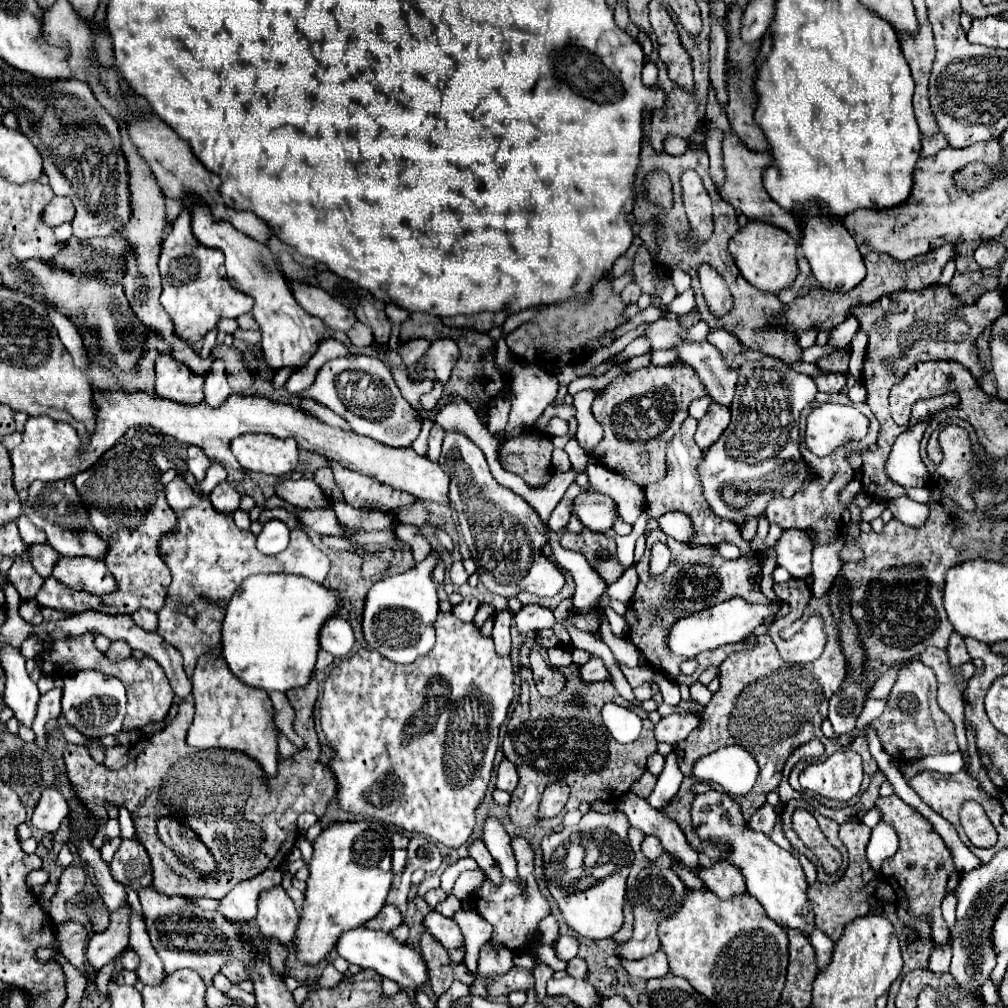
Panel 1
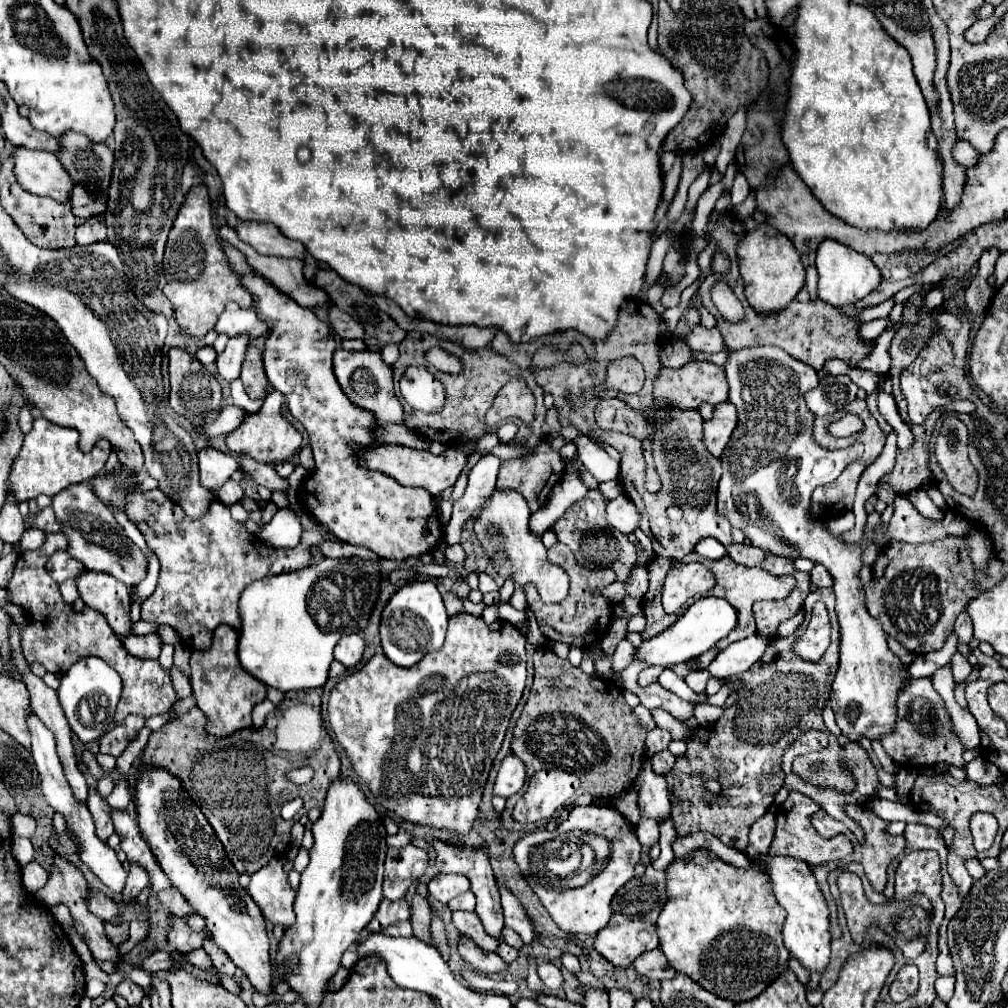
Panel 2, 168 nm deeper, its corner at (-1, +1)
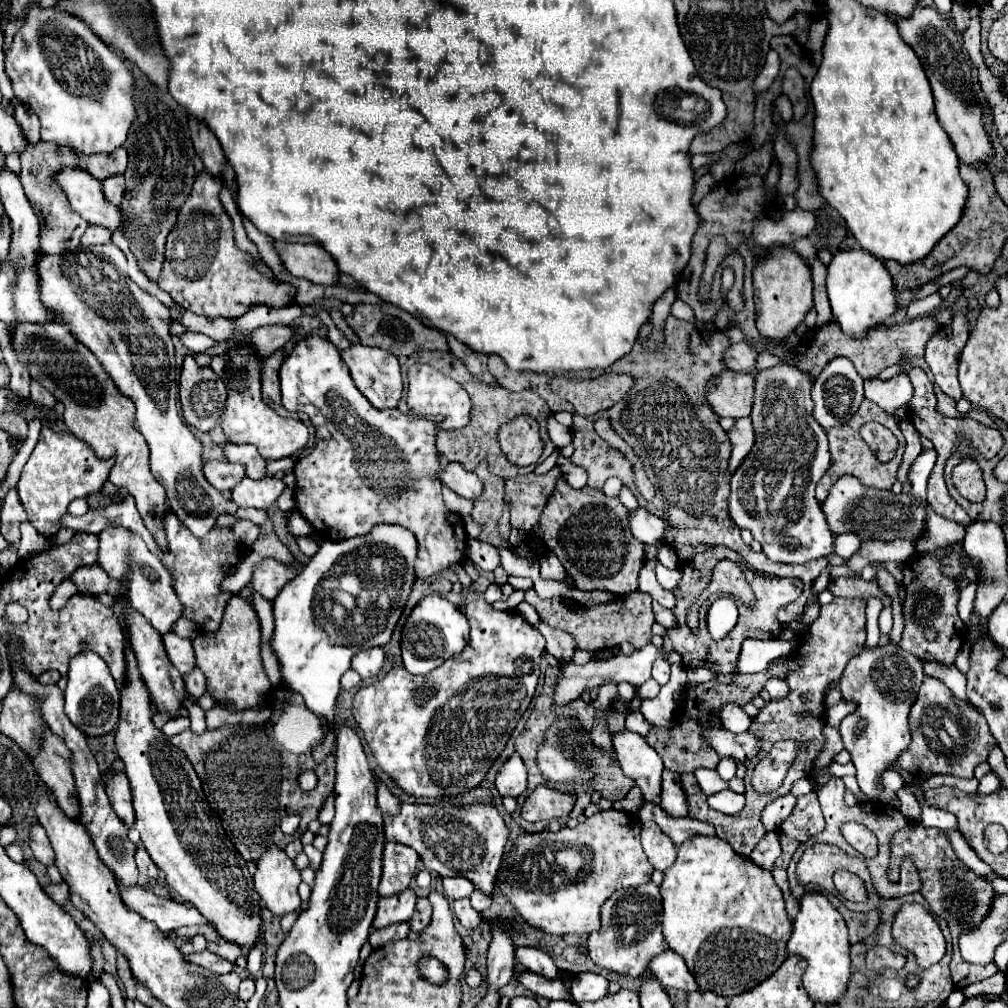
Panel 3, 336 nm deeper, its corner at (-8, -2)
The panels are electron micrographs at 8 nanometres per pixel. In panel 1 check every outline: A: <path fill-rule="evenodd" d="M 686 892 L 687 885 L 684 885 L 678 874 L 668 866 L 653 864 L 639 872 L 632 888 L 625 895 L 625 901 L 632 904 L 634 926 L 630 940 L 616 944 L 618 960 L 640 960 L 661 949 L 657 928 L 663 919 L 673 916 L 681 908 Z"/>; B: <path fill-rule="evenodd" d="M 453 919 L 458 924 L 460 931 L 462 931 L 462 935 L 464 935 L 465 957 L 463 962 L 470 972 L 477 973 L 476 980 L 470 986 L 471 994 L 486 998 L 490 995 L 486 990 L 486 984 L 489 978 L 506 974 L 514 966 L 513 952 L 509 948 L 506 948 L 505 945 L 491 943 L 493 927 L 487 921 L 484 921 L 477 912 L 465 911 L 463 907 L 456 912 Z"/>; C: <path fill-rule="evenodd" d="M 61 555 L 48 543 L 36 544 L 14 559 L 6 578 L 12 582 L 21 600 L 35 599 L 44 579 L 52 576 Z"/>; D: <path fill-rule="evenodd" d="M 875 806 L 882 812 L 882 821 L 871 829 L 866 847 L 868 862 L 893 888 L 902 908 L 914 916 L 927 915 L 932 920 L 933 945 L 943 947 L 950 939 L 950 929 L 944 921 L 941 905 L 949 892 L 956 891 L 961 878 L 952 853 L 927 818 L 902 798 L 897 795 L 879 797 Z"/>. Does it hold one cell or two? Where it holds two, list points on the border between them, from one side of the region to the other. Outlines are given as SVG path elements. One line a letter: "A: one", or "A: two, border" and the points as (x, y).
A: one
B: two, border (490, 941), (488, 940), (479, 949), (476, 966), (477, 972)
C: two, border (28, 550), (27, 555), (31, 565), (44, 578)
D: two, border (882, 821), (888, 822), (897, 833), (898, 846), (897, 850), (880, 865), (880, 870)

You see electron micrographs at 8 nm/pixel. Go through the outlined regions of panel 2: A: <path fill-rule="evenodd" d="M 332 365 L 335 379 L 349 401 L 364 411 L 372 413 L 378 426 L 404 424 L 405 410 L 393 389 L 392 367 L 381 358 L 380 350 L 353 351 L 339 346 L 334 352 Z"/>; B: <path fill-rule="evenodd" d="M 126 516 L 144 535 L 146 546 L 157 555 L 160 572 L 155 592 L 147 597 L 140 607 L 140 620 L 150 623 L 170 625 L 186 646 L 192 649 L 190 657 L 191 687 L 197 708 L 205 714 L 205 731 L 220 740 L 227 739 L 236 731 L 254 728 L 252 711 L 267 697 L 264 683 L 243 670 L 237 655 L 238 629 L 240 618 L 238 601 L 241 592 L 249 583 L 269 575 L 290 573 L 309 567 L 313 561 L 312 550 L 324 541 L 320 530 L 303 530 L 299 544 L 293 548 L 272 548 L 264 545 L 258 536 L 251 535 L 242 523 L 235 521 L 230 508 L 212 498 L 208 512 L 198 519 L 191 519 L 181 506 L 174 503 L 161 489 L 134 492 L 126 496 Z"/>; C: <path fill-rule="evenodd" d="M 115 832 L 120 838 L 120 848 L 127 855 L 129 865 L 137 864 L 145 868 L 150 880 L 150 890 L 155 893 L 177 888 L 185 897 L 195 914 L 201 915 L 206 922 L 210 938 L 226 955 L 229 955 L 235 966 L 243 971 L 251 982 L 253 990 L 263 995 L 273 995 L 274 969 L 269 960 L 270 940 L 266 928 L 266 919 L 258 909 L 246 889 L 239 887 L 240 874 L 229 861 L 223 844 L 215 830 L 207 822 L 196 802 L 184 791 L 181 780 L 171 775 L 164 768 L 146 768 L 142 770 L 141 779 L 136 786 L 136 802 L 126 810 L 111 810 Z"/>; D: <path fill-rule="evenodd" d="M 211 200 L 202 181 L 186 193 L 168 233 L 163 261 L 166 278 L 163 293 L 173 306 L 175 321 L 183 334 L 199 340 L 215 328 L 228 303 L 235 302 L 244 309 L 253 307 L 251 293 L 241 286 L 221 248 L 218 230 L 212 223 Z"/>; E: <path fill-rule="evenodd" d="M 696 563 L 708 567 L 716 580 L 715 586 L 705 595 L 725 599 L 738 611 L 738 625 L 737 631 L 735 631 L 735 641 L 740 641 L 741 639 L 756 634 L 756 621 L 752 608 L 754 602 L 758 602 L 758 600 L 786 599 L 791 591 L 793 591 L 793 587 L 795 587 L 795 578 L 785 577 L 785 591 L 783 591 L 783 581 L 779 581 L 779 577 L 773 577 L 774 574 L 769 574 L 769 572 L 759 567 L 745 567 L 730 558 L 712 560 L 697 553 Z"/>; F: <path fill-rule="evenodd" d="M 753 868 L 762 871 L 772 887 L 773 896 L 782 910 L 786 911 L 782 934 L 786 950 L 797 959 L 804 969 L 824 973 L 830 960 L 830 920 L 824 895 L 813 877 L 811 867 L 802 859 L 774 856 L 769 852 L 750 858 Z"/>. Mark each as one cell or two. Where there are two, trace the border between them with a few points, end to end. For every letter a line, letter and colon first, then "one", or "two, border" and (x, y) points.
A: one
B: two, border (237, 630), (222, 623), (213, 632), (210, 644), (205, 649), (192, 650)
C: two, border (134, 806), (135, 820), (141, 835), (160, 869), (174, 886)
D: one
E: one
F: one

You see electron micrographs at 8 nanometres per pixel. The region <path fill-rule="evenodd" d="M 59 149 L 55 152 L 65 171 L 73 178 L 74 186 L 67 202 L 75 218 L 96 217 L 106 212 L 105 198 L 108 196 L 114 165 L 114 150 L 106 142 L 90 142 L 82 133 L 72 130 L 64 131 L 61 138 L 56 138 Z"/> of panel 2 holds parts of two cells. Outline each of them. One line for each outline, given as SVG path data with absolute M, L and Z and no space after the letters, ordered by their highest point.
M72 130L64 131L61 138L56 138L56 141L59 149L55 152L55 156L58 156L65 171L68 171L73 178L74 186L80 185L93 195L106 198L112 183L114 165L114 150L111 143L109 141L90 142L84 134Z
M80 185L73 186L67 204L75 218L96 217L106 212L105 197L95 196Z

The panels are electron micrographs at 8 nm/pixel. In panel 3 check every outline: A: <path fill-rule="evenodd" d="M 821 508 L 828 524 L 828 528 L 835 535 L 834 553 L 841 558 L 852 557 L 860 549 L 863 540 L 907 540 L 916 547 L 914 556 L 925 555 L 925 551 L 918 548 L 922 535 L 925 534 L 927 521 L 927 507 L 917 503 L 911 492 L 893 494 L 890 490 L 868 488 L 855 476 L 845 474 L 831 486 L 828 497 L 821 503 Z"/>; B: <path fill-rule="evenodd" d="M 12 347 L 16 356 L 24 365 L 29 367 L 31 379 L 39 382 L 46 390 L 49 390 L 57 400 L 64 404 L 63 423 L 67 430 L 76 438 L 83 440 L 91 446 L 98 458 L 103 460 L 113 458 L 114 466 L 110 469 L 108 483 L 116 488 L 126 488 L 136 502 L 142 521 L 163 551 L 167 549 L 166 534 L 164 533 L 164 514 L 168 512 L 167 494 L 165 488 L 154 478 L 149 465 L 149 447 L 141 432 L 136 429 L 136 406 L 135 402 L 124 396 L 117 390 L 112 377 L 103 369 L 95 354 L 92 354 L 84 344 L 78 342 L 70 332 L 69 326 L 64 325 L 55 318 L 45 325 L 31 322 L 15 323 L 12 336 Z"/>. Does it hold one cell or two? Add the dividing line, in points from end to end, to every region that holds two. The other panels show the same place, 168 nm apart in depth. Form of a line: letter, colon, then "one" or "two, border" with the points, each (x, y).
A: two, border (835, 535), (843, 531), (852, 531), (861, 540)
B: one

